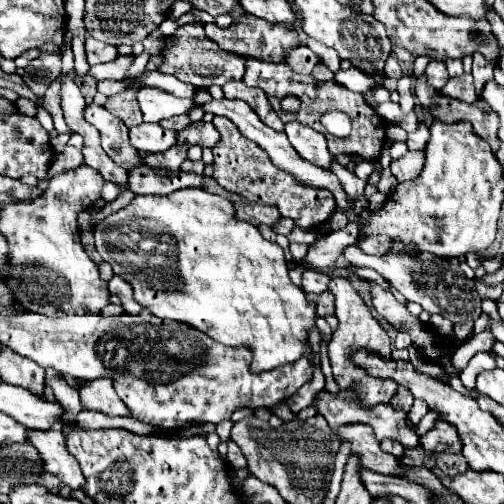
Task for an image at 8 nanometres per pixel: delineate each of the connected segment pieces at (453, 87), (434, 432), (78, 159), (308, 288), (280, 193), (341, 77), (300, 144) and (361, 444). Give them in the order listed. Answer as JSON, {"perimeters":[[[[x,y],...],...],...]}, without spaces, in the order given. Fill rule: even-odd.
{"perimeters":[[[[464,73],[464,77],[452,77],[442,89],[442,95],[464,101],[464,103],[474,103],[476,101],[476,89],[472,83],[472,73]]],[[[436,421],[436,425],[420,437],[420,443],[428,453],[460,453],[462,449],[458,429],[448,425],[448,421]]],[[[72,135],[66,149],[62,153],[56,155],[54,163],[52,163],[52,175],[54,173],[62,173],[62,171],[68,171],[68,169],[76,169],[84,163],[82,159],[82,137],[80,135]]],[[[306,269],[302,273],[302,289],[306,293],[324,293],[328,289],[328,283],[330,283],[330,277],[326,273],[320,273],[320,271],[314,271],[314,269]]],[[[214,117],[214,127],[220,131],[220,141],[212,149],[214,153],[214,179],[220,187],[240,193],[250,201],[272,205],[280,211],[282,217],[290,217],[302,229],[320,227],[336,209],[336,201],[332,193],[324,193],[324,189],[304,189],[304,185],[296,185],[288,173],[280,173],[272,161],[268,161],[268,153],[260,149],[256,143],[248,141],[232,121],[226,117]]],[[[352,67],[352,69],[348,69],[348,71],[338,71],[336,75],[334,75],[334,81],[336,83],[340,83],[340,85],[344,85],[346,89],[350,89],[350,91],[356,91],[356,93],[364,93],[368,87],[372,87],[374,83],[364,75],[364,73],[360,73],[356,67]]],[[[294,121],[284,125],[284,133],[288,135],[292,147],[300,153],[300,157],[304,157],[306,161],[312,161],[314,165],[320,165],[322,169],[332,169],[334,157],[330,155],[326,137],[322,133]]],[[[362,423],[344,425],[338,429],[338,435],[352,443],[354,453],[360,453],[360,463],[364,469],[382,475],[398,475],[398,473],[402,475],[406,471],[406,465],[402,465],[396,457],[380,449],[380,443],[372,433],[370,425],[362,425]]]]}

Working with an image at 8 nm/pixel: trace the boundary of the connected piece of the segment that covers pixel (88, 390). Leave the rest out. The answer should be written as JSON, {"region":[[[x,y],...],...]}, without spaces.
{"region":[[[110,377],[86,381],[80,387],[80,399],[82,399],[82,409],[100,411],[106,415],[130,415],[128,407],[116,395],[114,383]]]}

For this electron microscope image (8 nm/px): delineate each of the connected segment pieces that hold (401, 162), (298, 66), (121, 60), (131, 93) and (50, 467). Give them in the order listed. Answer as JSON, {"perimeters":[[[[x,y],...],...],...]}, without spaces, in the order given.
{"perimeters":[[[[408,151],[400,159],[392,159],[390,171],[398,179],[398,183],[404,183],[418,177],[422,165],[424,165],[424,151]]],[[[300,45],[300,47],[294,47],[288,51],[288,57],[286,57],[286,63],[296,71],[296,73],[304,73],[304,75],[310,75],[314,65],[320,63],[320,57],[310,51],[308,47]]],[[[120,55],[116,61],[110,61],[110,63],[100,63],[100,65],[94,65],[90,67],[90,73],[100,81],[100,79],[114,79],[114,81],[120,81],[126,77],[130,65],[134,61],[134,55]]],[[[128,89],[120,95],[112,95],[104,107],[112,111],[116,117],[120,117],[128,127],[142,123],[142,113],[140,107],[136,105],[136,89]]],[[[54,425],[48,433],[30,431],[28,439],[40,451],[44,459],[44,471],[56,475],[60,483],[68,485],[72,491],[82,489],[86,485],[86,477],[82,475],[80,465],[76,465],[76,459],[66,451],[60,425]]]]}

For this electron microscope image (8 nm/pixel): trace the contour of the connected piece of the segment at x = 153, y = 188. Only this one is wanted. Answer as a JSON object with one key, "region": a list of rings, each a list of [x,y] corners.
{"region":[[[142,163],[130,169],[128,185],[136,193],[172,193],[180,187],[192,187],[192,185],[204,187],[204,175],[180,171],[161,178],[146,163]]]}

